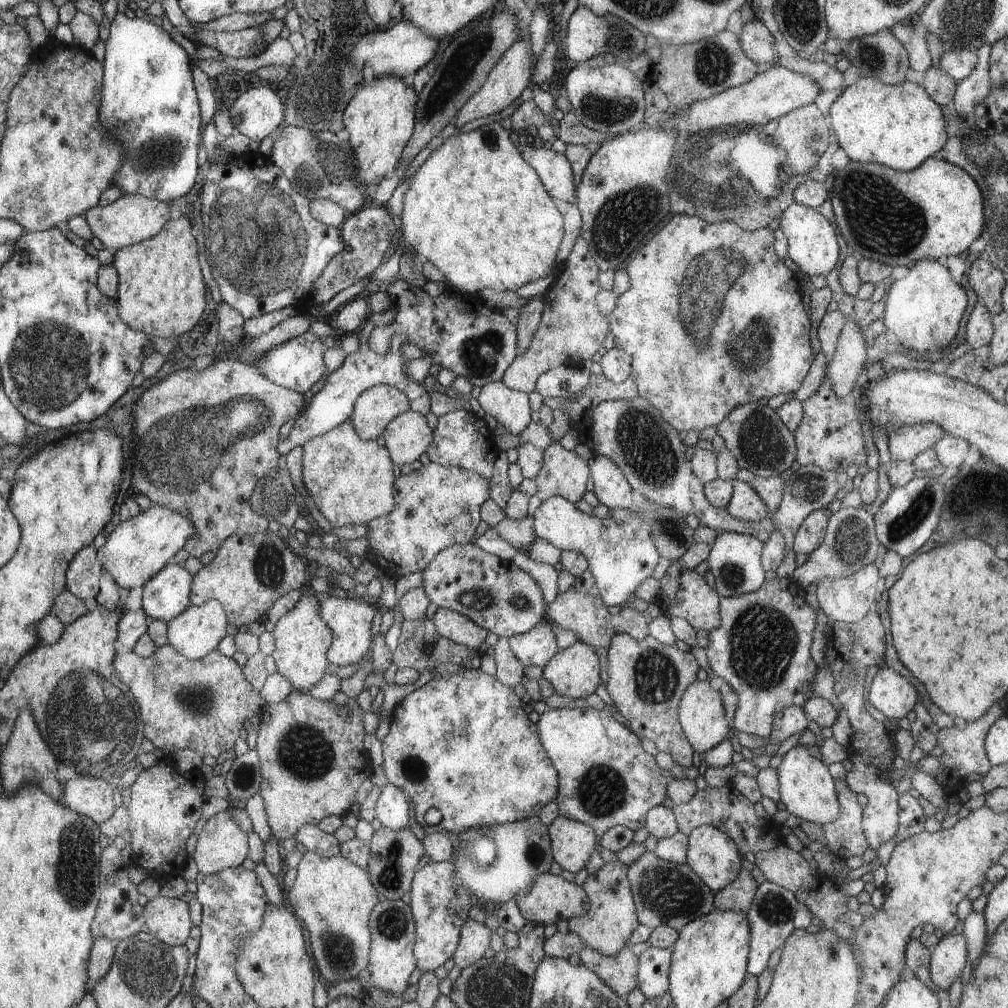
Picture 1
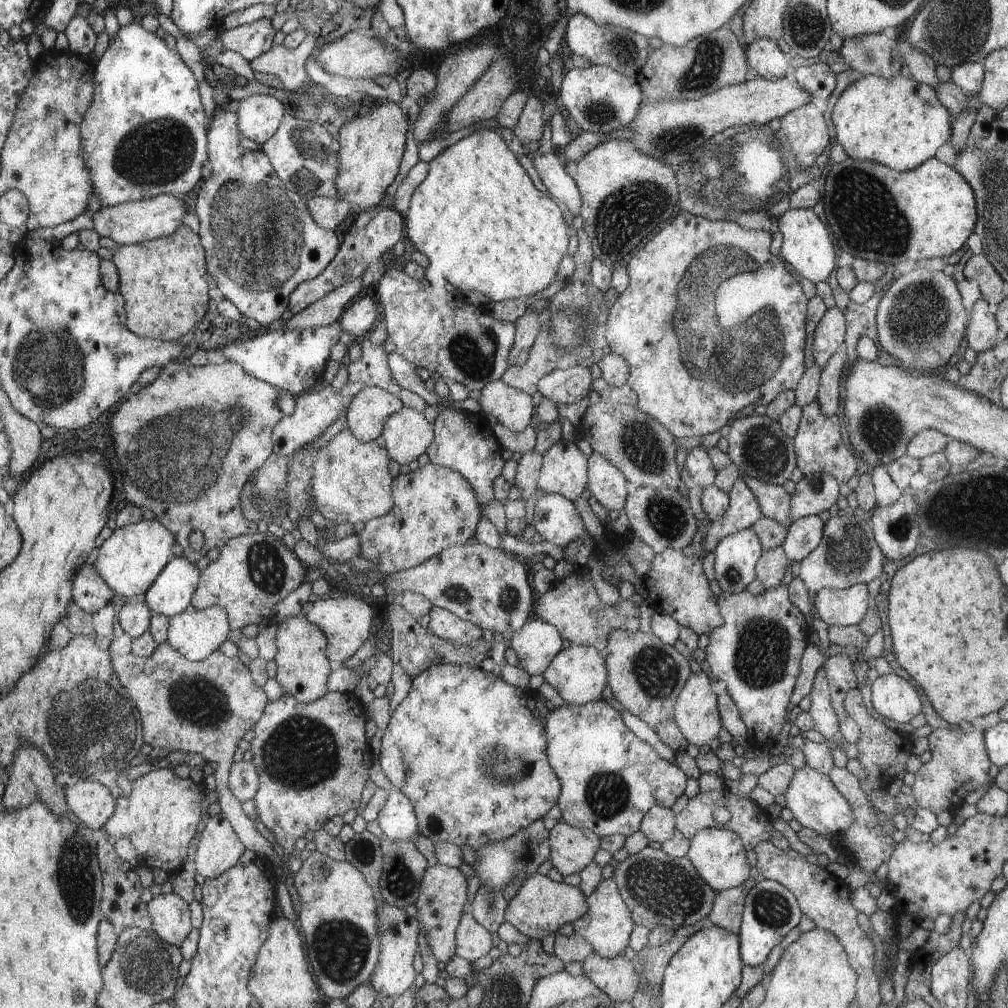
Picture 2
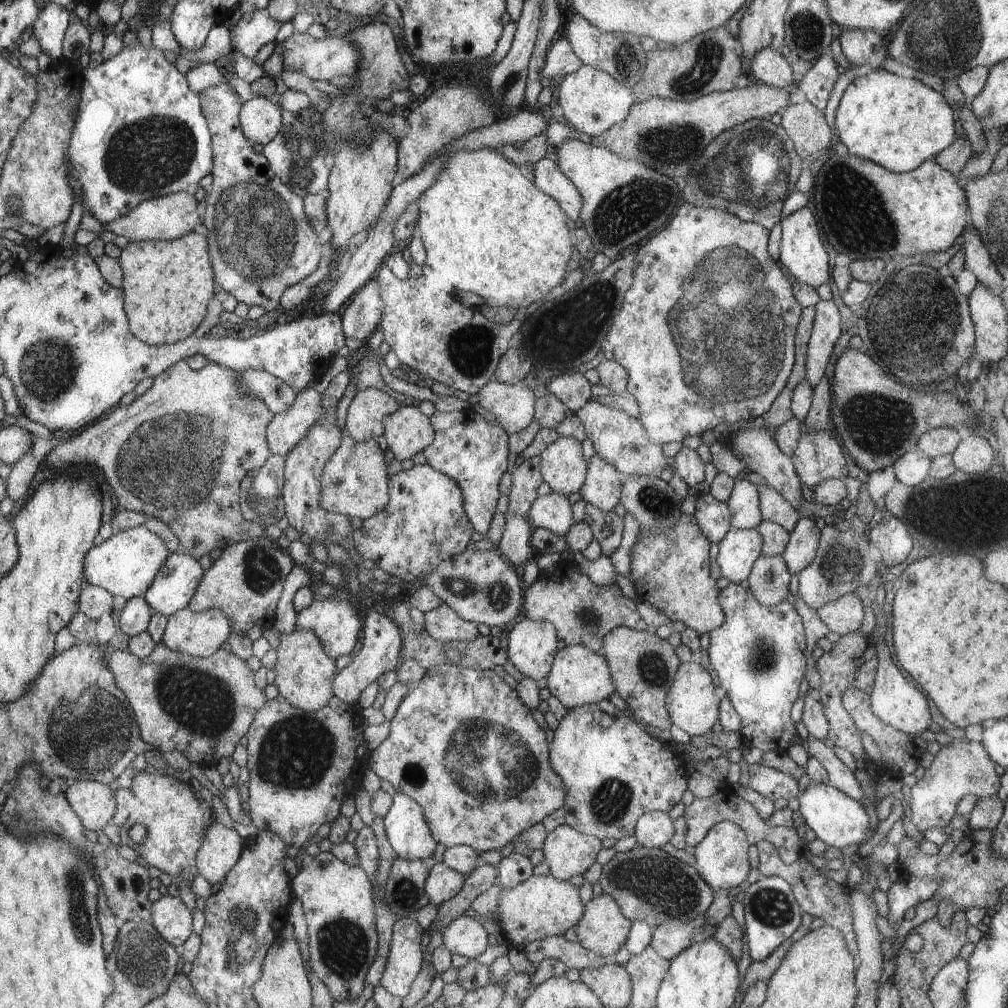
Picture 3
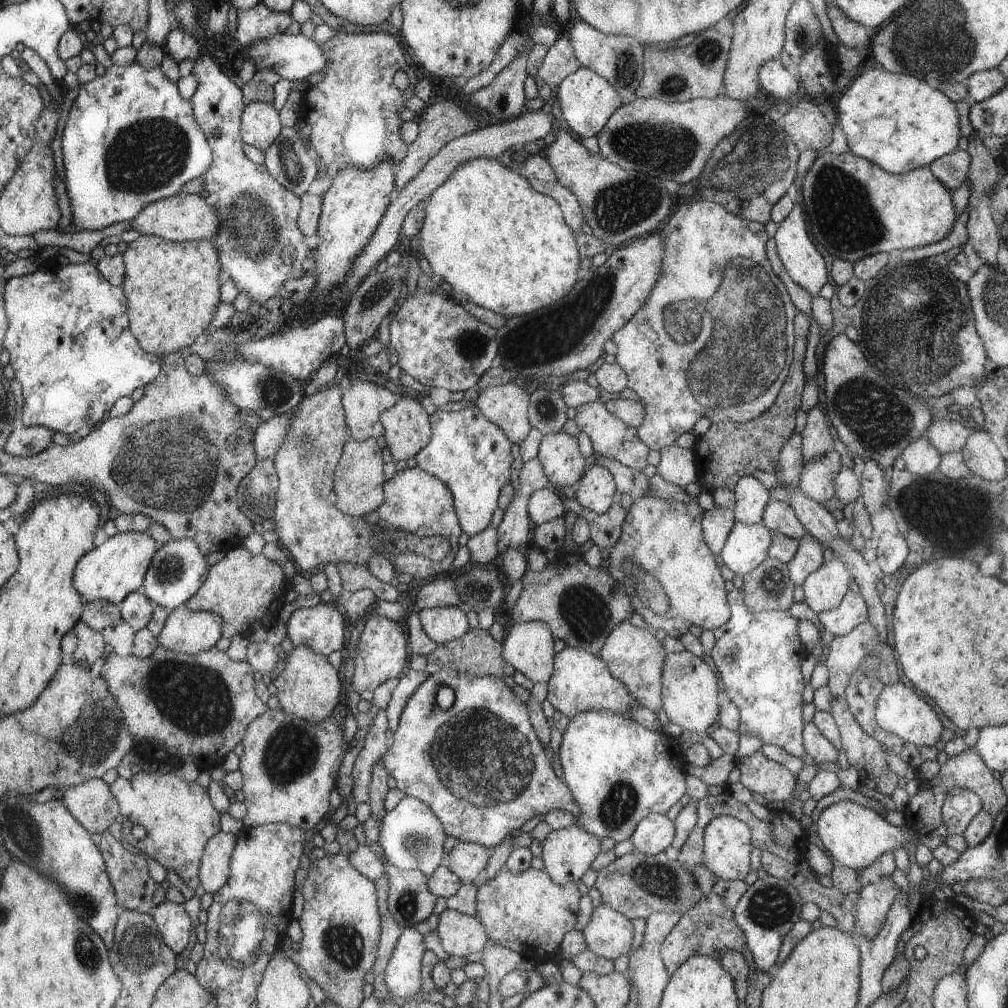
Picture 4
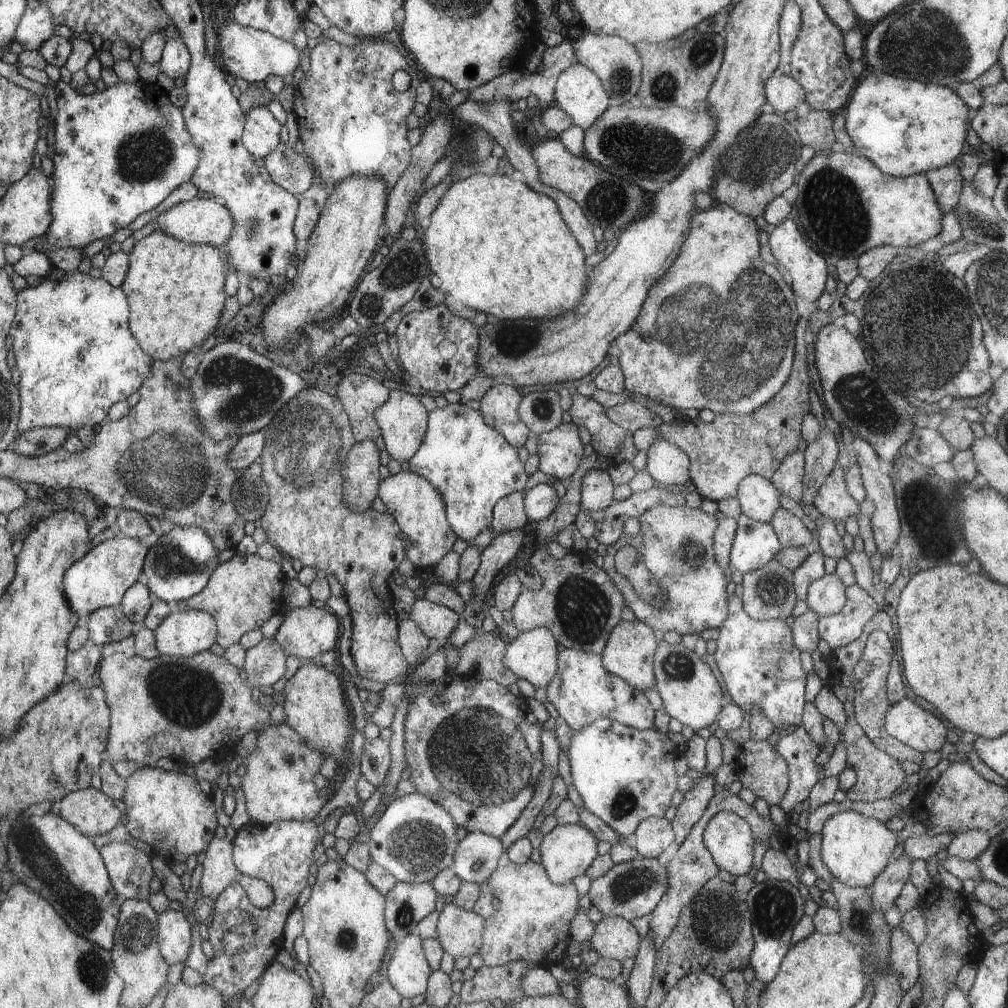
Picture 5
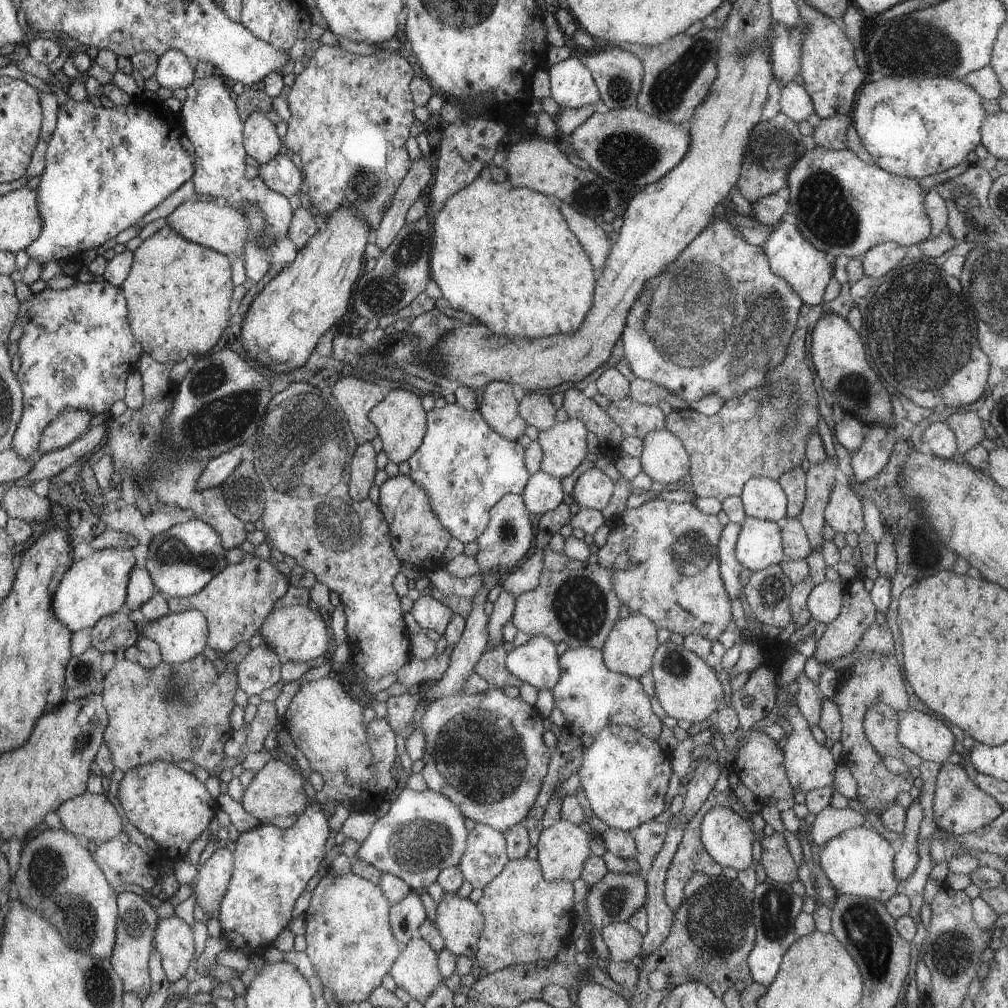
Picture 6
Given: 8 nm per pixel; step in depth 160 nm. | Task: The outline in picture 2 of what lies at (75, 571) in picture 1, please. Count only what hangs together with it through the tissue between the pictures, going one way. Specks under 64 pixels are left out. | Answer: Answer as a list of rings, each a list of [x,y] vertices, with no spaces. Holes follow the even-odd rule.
[[[94,565],[83,566],[73,578],[73,598],[76,606],[93,615],[102,610],[115,596],[100,578]]]

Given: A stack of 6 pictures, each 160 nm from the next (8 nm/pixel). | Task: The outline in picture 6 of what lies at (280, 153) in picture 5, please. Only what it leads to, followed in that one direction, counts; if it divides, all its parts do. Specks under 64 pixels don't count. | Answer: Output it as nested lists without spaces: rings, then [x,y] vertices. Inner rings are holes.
[[[277,154],[272,161],[261,164],[253,170],[255,176],[264,179],[266,186],[286,198],[303,189],[303,173],[295,158]]]

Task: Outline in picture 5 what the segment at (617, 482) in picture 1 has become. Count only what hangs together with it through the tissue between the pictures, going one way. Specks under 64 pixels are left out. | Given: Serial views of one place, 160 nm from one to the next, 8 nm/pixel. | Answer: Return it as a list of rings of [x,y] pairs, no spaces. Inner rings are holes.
[[[590,469],[583,477],[580,486],[580,504],[587,511],[609,508],[612,502],[614,485],[610,474],[604,469]]]

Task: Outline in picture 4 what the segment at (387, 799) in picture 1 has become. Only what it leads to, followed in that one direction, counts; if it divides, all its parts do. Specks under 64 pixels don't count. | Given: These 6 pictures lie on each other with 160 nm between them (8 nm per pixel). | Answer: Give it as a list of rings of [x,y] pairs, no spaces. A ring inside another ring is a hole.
[[[405,796],[381,818],[381,831],[377,842],[383,848],[388,864],[401,871],[419,870],[428,878],[444,860],[444,840],[447,837],[441,819],[421,799]]]

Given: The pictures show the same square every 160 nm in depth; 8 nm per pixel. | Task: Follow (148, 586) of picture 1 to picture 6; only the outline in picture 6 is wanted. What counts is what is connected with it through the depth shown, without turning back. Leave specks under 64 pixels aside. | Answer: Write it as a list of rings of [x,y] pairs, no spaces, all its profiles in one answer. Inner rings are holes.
[[[190,519],[153,535],[145,567],[158,591],[164,592],[168,598],[187,597],[204,589],[221,570],[224,570],[228,565],[227,551],[221,541],[221,535],[213,526],[200,519]]]

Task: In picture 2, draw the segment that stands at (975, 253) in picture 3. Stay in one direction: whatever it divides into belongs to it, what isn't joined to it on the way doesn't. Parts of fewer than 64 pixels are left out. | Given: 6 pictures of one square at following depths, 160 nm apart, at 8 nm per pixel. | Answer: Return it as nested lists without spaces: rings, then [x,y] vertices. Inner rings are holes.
[[[984,253],[972,254],[963,268],[966,278],[977,280],[980,292],[990,304],[998,304],[1005,296],[1002,293],[1004,279],[994,270],[994,267]]]

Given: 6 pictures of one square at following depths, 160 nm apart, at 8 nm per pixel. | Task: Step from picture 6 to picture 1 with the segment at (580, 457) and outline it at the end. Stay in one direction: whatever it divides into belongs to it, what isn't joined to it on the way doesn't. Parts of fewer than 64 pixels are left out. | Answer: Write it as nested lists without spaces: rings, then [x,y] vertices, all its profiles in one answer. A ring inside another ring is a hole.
[[[553,442],[543,450],[543,465],[535,478],[536,494],[542,501],[561,496],[570,502],[578,502],[586,492],[591,472],[576,452]]]

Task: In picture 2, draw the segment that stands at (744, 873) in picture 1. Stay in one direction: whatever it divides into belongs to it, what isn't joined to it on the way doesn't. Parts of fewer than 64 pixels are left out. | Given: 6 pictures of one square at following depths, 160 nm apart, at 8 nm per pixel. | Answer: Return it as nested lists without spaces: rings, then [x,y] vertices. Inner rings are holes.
[[[742,886],[720,891],[717,893],[716,900],[713,902],[713,910],[707,919],[714,926],[725,928],[739,936],[746,898],[747,895],[742,892]]]

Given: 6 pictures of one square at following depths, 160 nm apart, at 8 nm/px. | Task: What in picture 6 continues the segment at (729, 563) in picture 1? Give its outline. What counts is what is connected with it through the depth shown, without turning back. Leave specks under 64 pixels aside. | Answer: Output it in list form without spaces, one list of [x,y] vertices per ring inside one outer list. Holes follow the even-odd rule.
[[[746,517],[737,538],[737,558],[752,571],[784,561],[784,537],[779,522]]]

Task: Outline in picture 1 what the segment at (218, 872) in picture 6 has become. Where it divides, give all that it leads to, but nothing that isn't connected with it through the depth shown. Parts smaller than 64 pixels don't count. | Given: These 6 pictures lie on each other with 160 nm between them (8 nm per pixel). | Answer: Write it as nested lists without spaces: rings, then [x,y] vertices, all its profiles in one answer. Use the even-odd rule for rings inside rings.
[[[226,810],[214,814],[207,820],[198,836],[196,849],[191,858],[196,862],[200,873],[213,875],[230,867],[240,866],[246,854],[248,854],[248,833],[241,829],[232,812]]]

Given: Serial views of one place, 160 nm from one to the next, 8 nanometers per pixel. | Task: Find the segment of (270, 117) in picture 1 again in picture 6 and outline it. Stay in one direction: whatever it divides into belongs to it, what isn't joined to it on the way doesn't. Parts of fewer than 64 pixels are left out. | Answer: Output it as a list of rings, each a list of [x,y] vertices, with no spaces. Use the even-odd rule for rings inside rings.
[[[256,111],[246,119],[245,147],[260,165],[272,161],[282,143],[276,134],[276,126],[263,112]]]

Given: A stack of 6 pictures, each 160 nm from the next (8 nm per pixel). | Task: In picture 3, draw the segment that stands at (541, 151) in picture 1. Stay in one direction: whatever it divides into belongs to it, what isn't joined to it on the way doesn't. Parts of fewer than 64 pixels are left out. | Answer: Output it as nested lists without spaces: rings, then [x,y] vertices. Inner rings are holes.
[[[552,154],[531,166],[534,182],[546,195],[557,200],[575,224],[583,206],[583,199],[576,186],[560,171]]]

